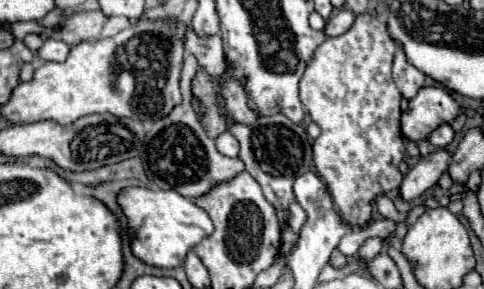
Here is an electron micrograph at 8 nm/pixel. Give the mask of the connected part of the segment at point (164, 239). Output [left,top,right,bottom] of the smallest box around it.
[119,187,213,267]

